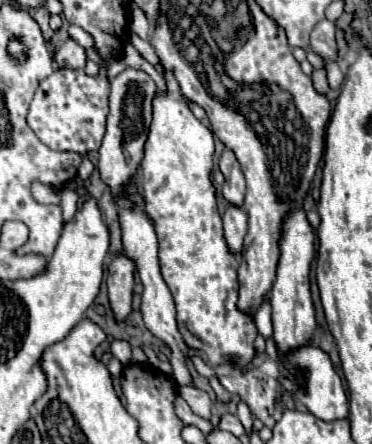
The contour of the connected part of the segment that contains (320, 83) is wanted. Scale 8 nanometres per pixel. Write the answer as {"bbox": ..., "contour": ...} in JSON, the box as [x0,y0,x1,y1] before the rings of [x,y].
{"bbox":[313,69,329,95],"contour":[[[325,69],[313,71],[313,87],[321,95],[327,95],[329,93],[329,83],[327,83],[327,77],[325,77]]]}

